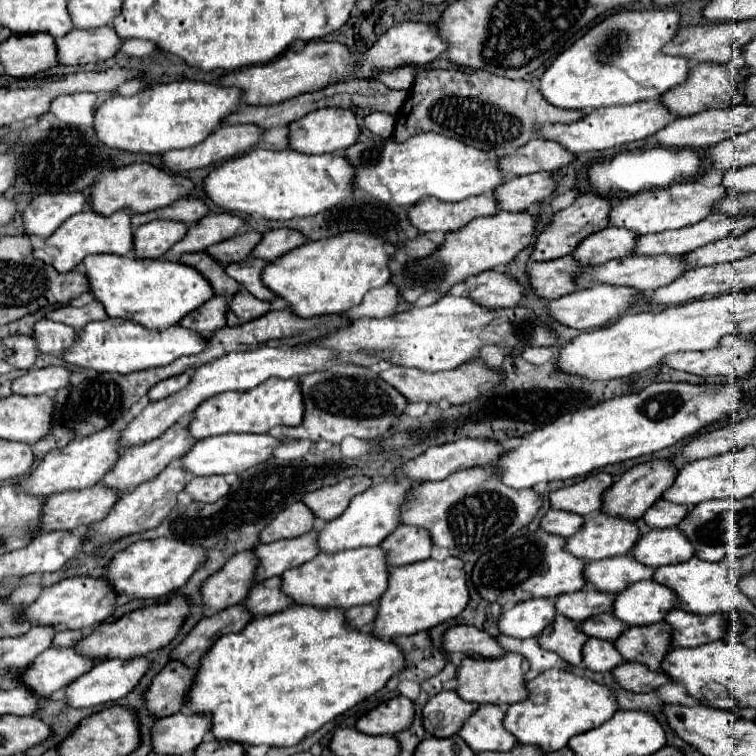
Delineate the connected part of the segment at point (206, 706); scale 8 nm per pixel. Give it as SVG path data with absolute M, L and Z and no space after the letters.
M295 605L289 607L281 613L273 613L273 615L265 615L265 617L255 617L243 631L239 633L229 633L223 635L215 641L215 645L211 647L211 651L201 659L201 667L197 671L195 677L195 685L189 691L189 707L195 713L211 713L213 715L213 729L211 733L215 735L215 739L227 739L227 741L237 741L243 745L271 745L271 747L289 747L289 745L297 745L299 741L303 741L307 735L315 733L317 729L321 729L325 723L333 721L337 715L349 711L351 707L355 707L357 703L361 703L363 699L375 695L377 691L381 691L387 681L393 675L399 675L403 669L407 667L405 663L405 653L401 651L401 647L397 647L393 641L383 641L379 637L375 637L373 633L363 633L357 629L351 629L345 621L345 611L339 609L319 609L319 607L307 607L307 605Z

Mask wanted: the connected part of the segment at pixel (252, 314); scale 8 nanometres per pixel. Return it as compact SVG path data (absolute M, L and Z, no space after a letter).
M239 289L235 293L235 297L231 299L229 303L229 309L227 309L227 325L241 325L241 323L247 323L251 319L257 319L261 315L265 315L269 311L269 301L261 301L261 299L255 299L249 291L245 289Z

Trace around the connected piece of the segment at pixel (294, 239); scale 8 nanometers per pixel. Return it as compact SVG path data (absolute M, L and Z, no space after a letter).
M291 229L267 231L267 233L263 233L263 239L255 247L255 251L251 251L251 257L261 257L265 261L273 261L303 243L305 243L305 239L299 231L291 231Z

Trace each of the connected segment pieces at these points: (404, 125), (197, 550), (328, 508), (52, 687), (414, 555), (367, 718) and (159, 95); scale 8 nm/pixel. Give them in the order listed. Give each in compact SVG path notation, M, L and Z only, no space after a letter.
M421 69L409 89L407 101L395 115L393 139L407 141L419 133L439 133L443 137L459 139L481 151L511 153L535 137L533 129L543 123L571 123L581 119L581 111L563 111L551 107L529 81L513 81L491 75L487 71L441 71Z
M159 537L153 541L137 541L129 545L125 551L119 551L111 559L105 577L123 597L127 595L129 599L159 599L183 587L189 581L189 577L197 571L197 567L205 565L205 559L207 551L195 543Z
M355 475L349 477L337 485L331 487L323 487L317 489L313 493L307 493L303 497L303 503L323 521L331 521L337 519L349 505L351 497L355 497L357 493L363 493L365 489L369 489L373 485L373 481L365 475Z
M49 647L23 671L23 683L39 695L51 695L85 675L91 665L95 661L77 653L75 647Z
M401 525L381 543L381 547L387 551L389 565L407 565L431 557L433 543L427 529Z
M399 695L363 715L355 727L357 731L367 735L395 735L411 727L413 717L415 717L413 701Z
M173 81L147 87L133 97L109 97L95 109L93 131L99 143L131 153L165 153L201 143L221 121L237 109L241 91L201 81Z

